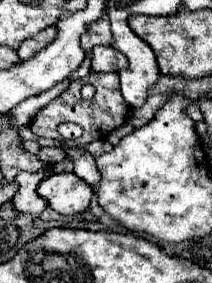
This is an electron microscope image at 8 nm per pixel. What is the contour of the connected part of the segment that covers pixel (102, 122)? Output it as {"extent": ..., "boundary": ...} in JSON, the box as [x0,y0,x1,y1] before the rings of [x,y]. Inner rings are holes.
{"extent":[31,74,129,146],"boundary":[[[87,74],[85,80],[79,78],[79,80],[73,80],[71,86],[61,94],[57,96],[53,102],[49,102],[47,106],[43,106],[37,116],[31,120],[31,130],[35,136],[39,138],[53,138],[53,140],[59,140],[63,142],[65,146],[85,146],[93,140],[99,140],[99,138],[107,138],[107,132],[119,128],[125,124],[125,116],[129,112],[129,106],[127,102],[123,100],[121,96],[121,90],[119,90],[119,76],[117,74]],[[83,84],[93,84],[97,94],[93,100],[83,100],[81,98],[81,86]],[[61,122],[75,122],[83,128],[83,136],[79,136],[77,140],[65,140],[59,132],[57,132],[57,126]]]}

